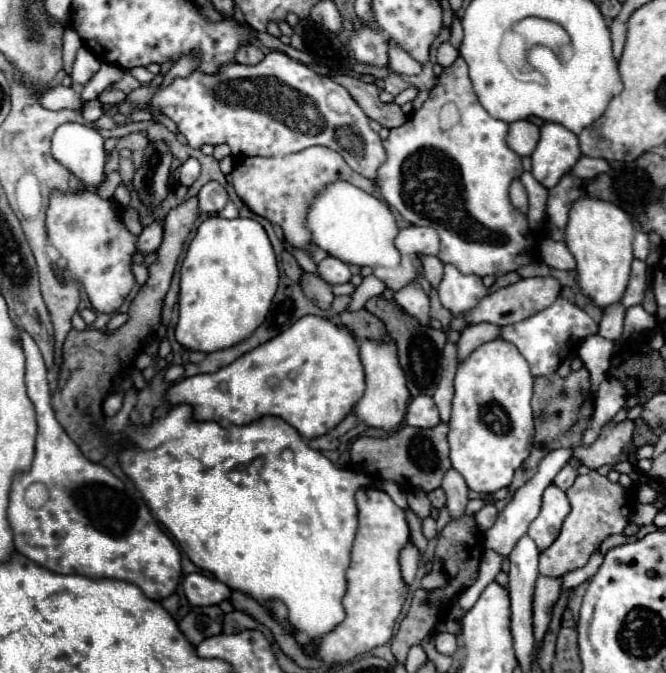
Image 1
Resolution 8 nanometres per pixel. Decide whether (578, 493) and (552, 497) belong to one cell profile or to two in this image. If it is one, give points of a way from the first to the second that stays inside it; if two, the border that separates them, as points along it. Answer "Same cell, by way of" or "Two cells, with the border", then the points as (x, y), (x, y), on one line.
Two cells, with the border (540, 551), (545, 550), (545, 548), (548, 548), (555, 542), (560, 534), (565, 518), (571, 513), (571, 505), (566, 491)

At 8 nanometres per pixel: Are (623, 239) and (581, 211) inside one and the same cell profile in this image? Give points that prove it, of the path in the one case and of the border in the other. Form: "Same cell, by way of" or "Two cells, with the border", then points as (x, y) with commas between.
Same cell, by way of (599, 218)

